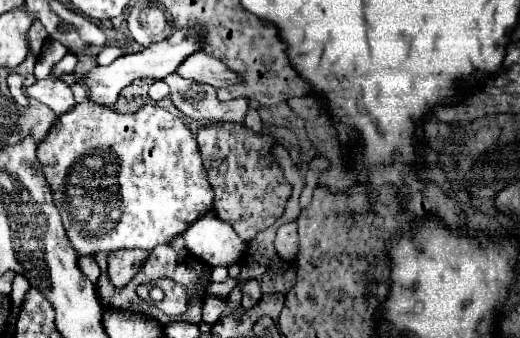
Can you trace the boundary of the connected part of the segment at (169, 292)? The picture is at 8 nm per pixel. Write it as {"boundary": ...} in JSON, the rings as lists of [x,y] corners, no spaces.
{"boundary":[[[160,280],[158,286],[164,290],[164,300],[158,302],[156,306],[168,314],[168,316],[180,316],[188,310],[188,302],[190,302],[190,296],[186,294],[186,288],[182,288],[180,284],[172,282],[172,280]]]}

